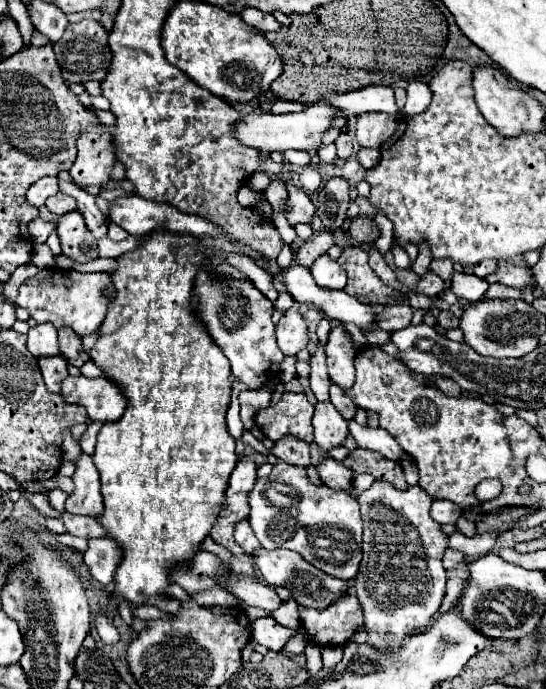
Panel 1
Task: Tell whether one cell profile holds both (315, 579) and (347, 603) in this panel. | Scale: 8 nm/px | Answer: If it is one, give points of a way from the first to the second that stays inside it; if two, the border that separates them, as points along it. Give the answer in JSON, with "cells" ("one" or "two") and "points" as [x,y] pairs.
{"cells":"two","points":[[300,605],[309,606],[310,608],[327,608],[327,605],[330,605],[331,601],[337,600],[343,593],[346,593],[351,589]]}

